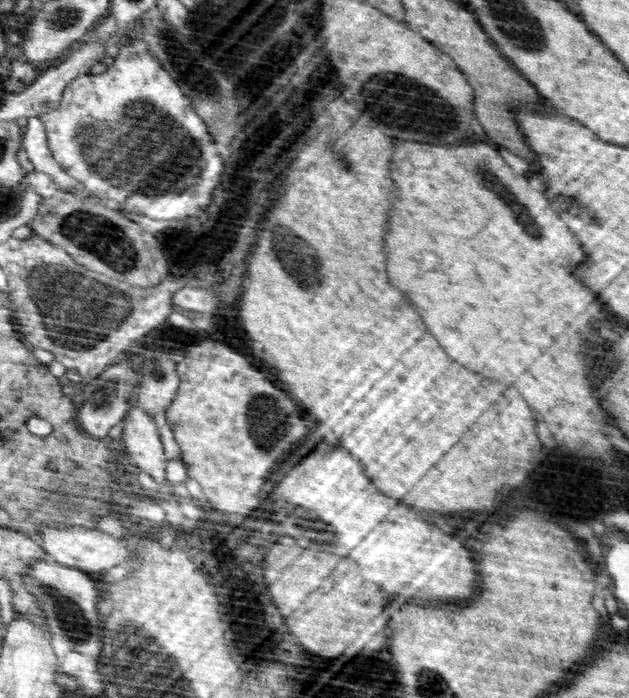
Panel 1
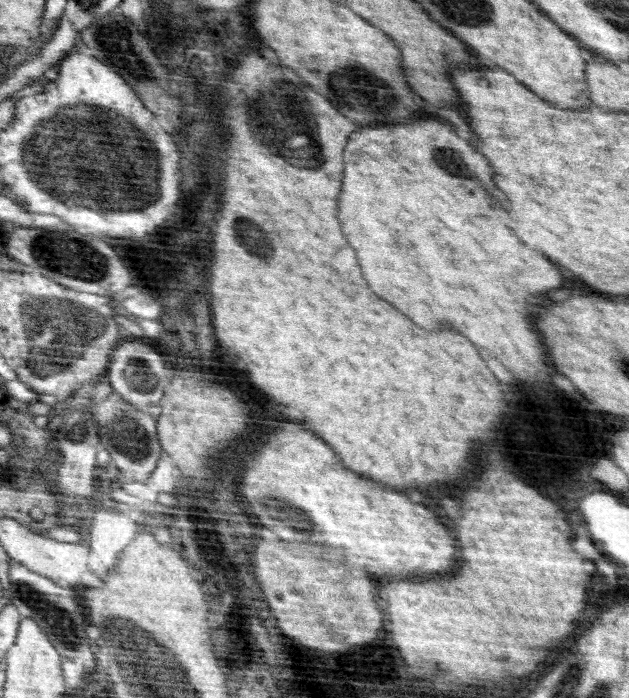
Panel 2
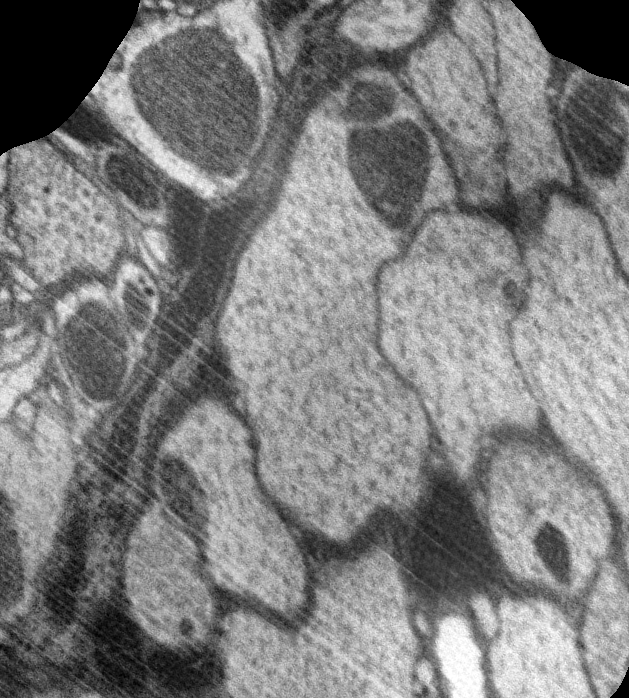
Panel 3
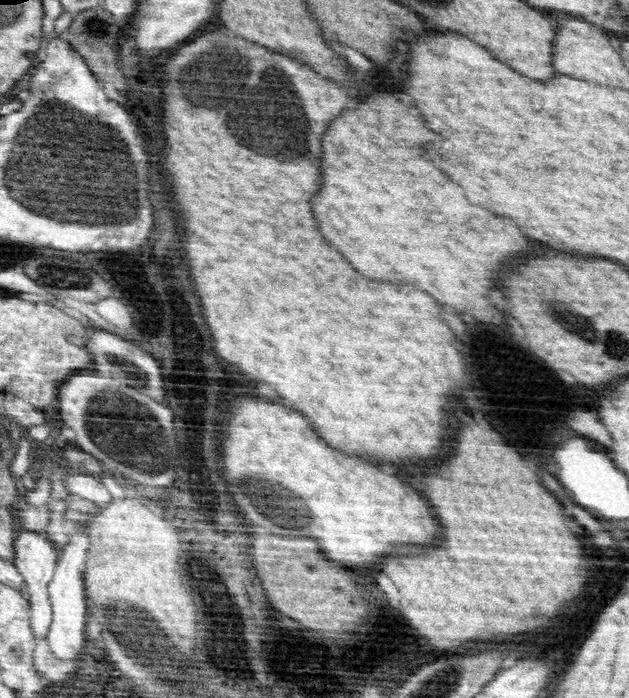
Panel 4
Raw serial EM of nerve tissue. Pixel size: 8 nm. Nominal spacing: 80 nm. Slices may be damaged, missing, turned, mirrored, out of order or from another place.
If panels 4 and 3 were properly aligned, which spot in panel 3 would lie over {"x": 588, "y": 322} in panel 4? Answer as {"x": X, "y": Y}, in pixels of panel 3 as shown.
{"x": 539, "y": 506}

